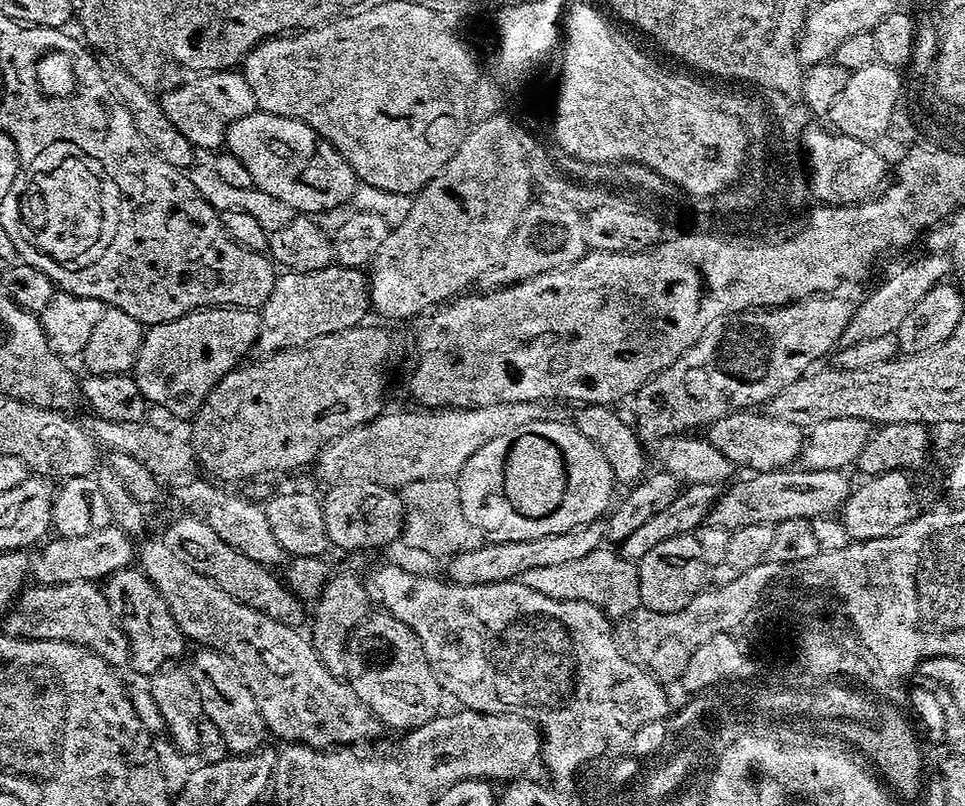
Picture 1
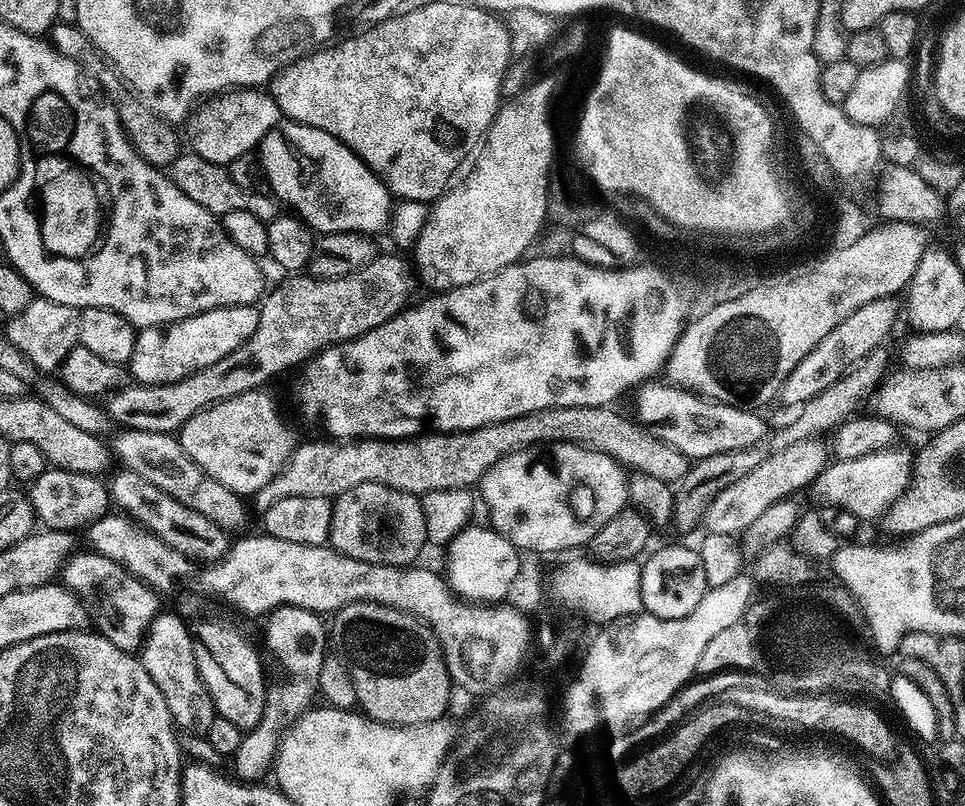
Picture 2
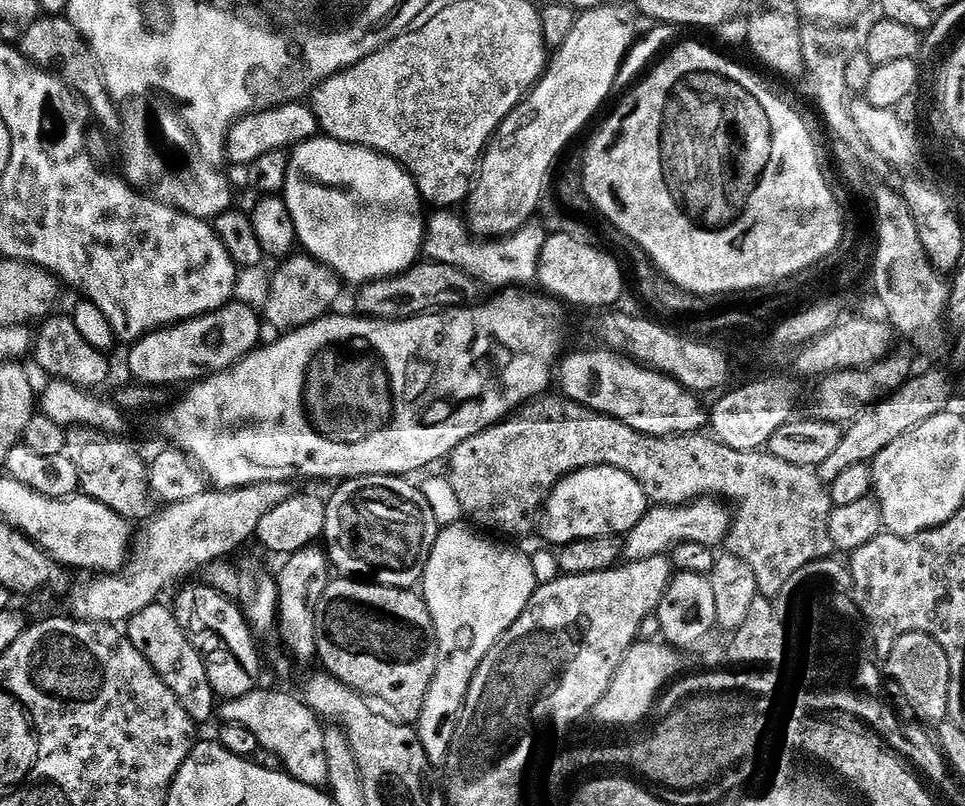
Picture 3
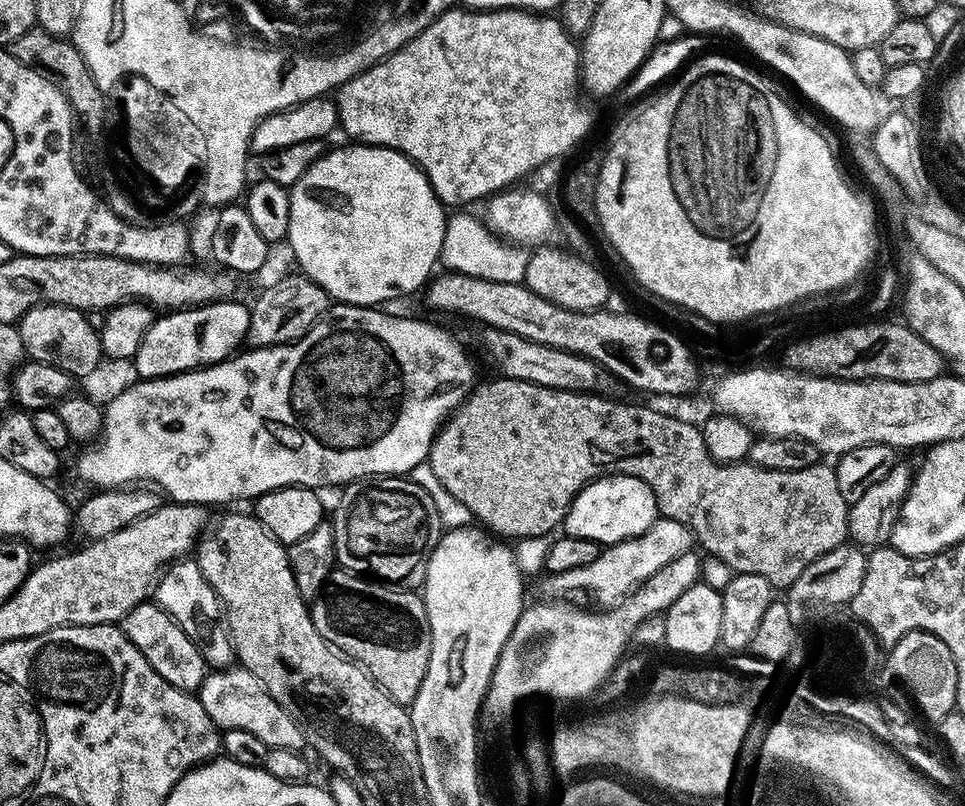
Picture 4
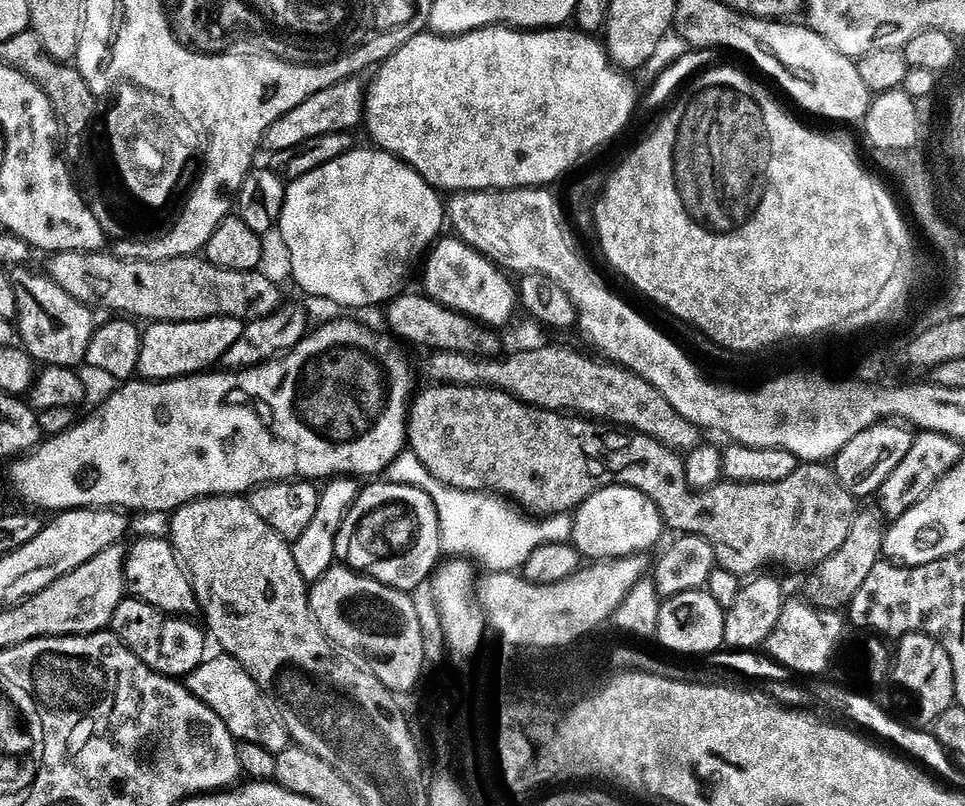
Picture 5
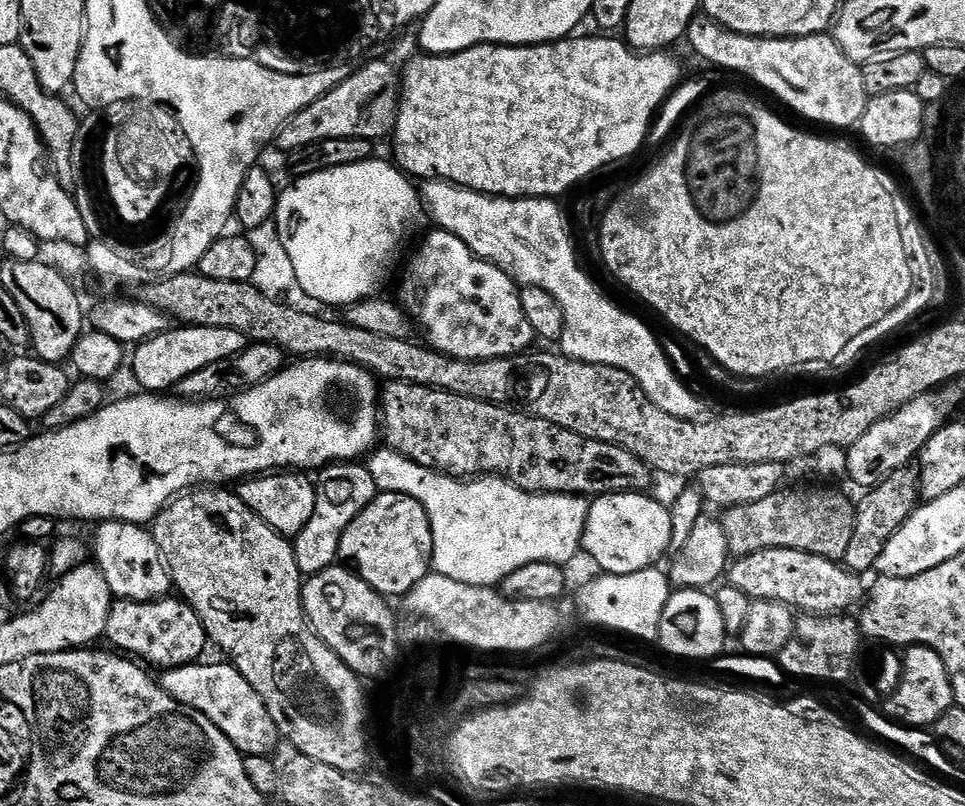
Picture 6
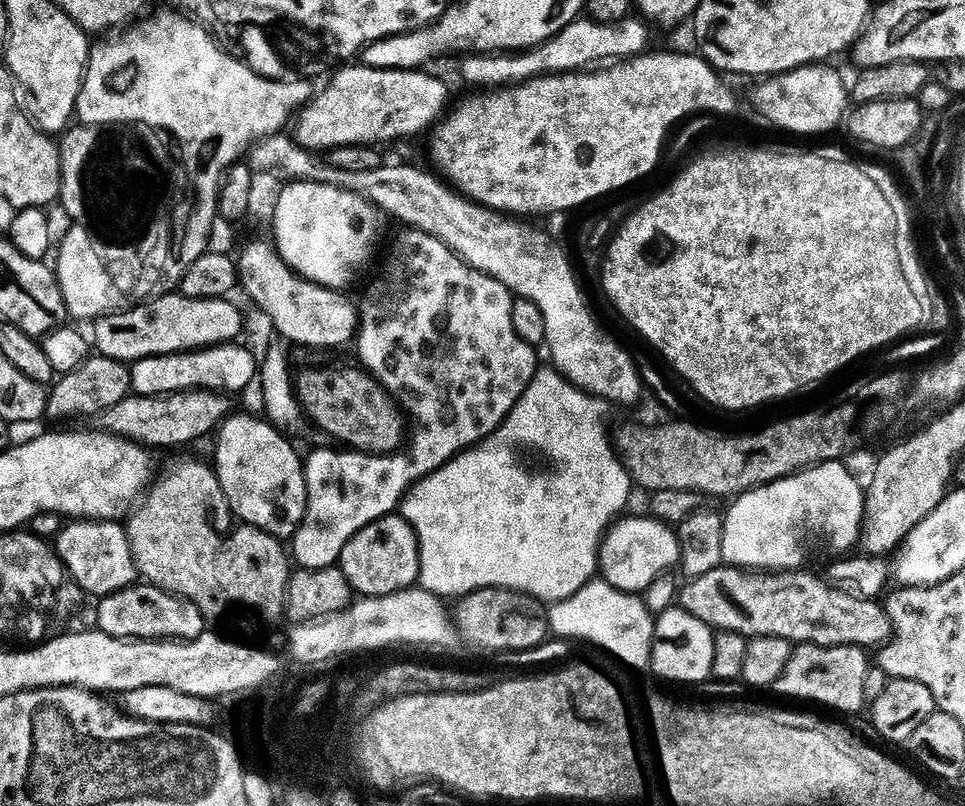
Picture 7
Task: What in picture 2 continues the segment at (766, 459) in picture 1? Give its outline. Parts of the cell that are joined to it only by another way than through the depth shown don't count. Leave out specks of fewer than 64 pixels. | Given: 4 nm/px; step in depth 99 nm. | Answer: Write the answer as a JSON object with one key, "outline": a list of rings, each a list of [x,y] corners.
{"outline":[[[649,382],[639,389],[635,419],[665,444],[678,449],[689,461],[697,462],[712,455],[730,455],[750,450],[769,438],[770,428],[752,413],[755,411],[745,410],[740,406],[731,408],[728,404],[720,404],[724,402],[697,396],[694,392],[668,382],[656,383]]]}

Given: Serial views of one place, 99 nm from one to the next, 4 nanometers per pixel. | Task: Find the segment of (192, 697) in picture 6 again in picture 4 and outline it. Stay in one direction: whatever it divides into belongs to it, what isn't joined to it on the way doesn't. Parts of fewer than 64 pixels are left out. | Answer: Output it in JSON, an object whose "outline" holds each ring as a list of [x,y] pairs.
{"outline":[[[233,666],[227,670],[213,671],[200,687],[198,699],[206,714],[212,716],[217,728],[221,730],[248,731],[260,738],[270,750],[274,748],[300,750],[305,747],[304,731],[296,723],[295,718],[274,700],[266,685],[258,682],[254,674],[250,674],[242,667]]]}

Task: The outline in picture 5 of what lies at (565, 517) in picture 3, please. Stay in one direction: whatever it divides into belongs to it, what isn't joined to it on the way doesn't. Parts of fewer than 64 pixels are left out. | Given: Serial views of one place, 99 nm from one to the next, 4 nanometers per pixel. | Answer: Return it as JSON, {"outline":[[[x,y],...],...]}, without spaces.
{"outline":[[[612,484],[586,498],[575,509],[571,543],[581,557],[592,562],[607,561],[651,553],[651,548],[659,542],[663,532],[666,532],[664,519],[649,496],[642,494],[639,488]]]}

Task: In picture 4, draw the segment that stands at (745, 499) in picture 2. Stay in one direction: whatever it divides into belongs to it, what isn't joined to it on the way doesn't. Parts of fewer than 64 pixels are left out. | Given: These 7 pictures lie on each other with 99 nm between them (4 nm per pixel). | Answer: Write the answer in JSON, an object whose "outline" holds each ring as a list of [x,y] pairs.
{"outline":[[[663,518],[657,519],[654,527],[644,536],[636,536],[605,547],[592,564],[564,573],[547,575],[540,586],[543,595],[541,597],[546,600],[562,600],[575,591],[586,592],[597,603],[597,607],[604,610],[612,609],[625,602],[637,588],[675,559],[693,551],[697,544],[692,529],[687,528],[685,524]]]}

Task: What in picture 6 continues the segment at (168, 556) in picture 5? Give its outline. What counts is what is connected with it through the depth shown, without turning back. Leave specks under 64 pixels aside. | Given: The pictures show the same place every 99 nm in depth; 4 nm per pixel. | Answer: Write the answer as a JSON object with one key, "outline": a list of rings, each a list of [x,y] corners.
{"outline":[[[103,521],[97,528],[92,542],[94,562],[115,599],[150,602],[167,597],[173,591],[170,573],[149,529],[116,521]]]}

